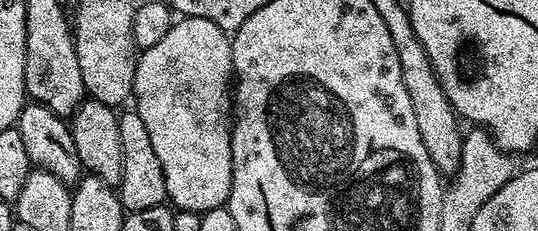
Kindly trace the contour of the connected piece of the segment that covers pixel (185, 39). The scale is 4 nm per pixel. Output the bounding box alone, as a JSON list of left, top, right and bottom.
[133,16,233,215]

